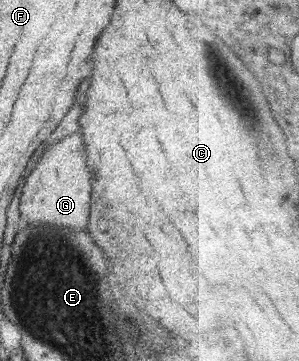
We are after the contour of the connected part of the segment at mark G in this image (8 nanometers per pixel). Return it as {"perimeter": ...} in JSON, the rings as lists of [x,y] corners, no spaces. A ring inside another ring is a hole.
{"perimeter":[[[81,131],[67,135],[52,145],[44,146],[35,160],[35,167],[25,178],[21,190],[22,225],[43,224],[45,228],[65,227],[85,230],[89,222],[93,180],[88,167],[88,152]]]}

